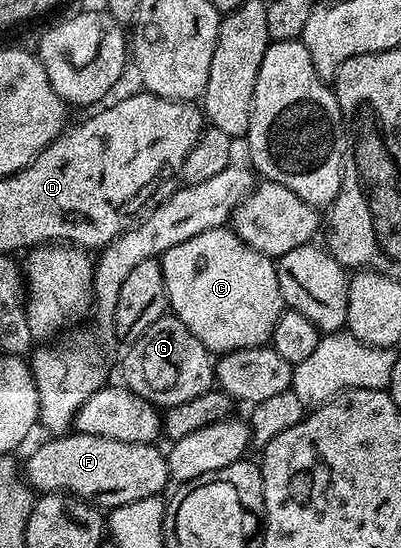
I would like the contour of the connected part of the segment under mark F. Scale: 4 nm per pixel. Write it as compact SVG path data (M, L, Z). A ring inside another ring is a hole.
M76 431L45 440L49 441L43 442L23 465L28 484L38 494L72 493L82 501L112 511L120 505L164 494L165 484L170 484L166 454L162 450L160 453L156 444L119 443Z

